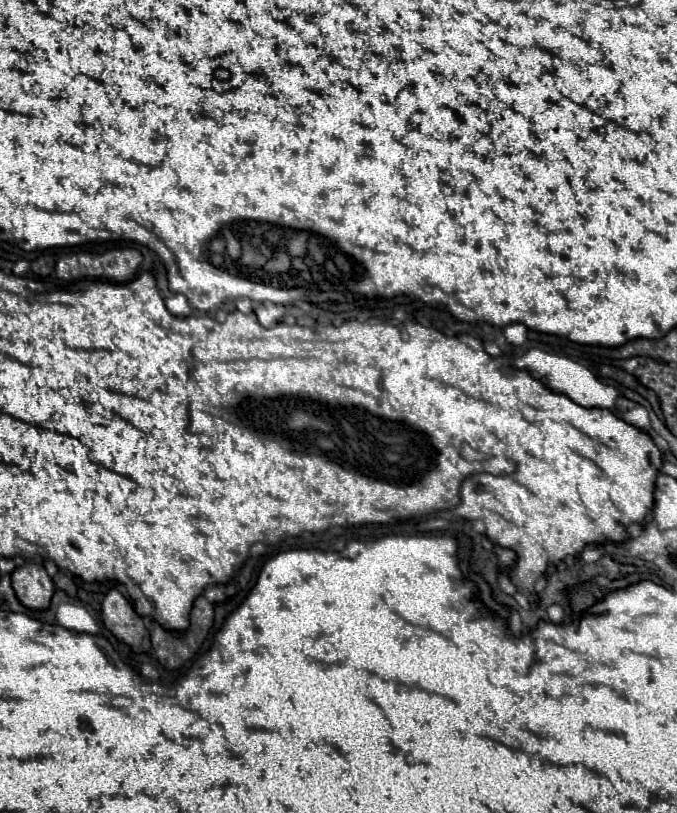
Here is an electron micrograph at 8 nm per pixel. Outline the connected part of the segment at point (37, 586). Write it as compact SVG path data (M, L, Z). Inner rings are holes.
M24 563L22 567L16 567L12 571L12 587L18 599L30 609L48 607L54 593L50 575L38 563Z

